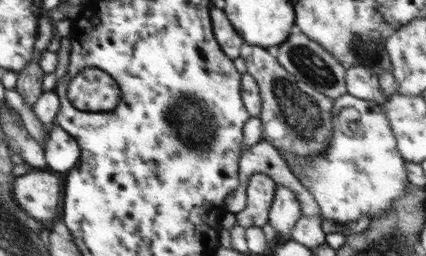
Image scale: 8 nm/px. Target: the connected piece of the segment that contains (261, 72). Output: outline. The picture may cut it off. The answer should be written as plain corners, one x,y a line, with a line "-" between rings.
244,42
239,57
244,59
246,71
254,77
261,95
261,131
278,151
294,152
299,157
313,158
330,143
333,132
333,99
316,91
290,75
279,61
264,47

